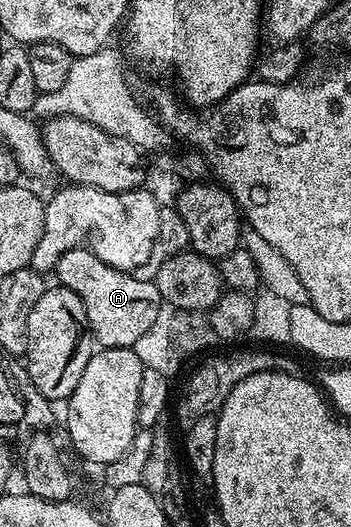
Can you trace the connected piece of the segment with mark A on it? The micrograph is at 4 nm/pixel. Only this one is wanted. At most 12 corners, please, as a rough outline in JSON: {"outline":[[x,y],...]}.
{"outline":[[88,248],[54,277],[101,347],[135,347],[162,308],[155,281]]}

